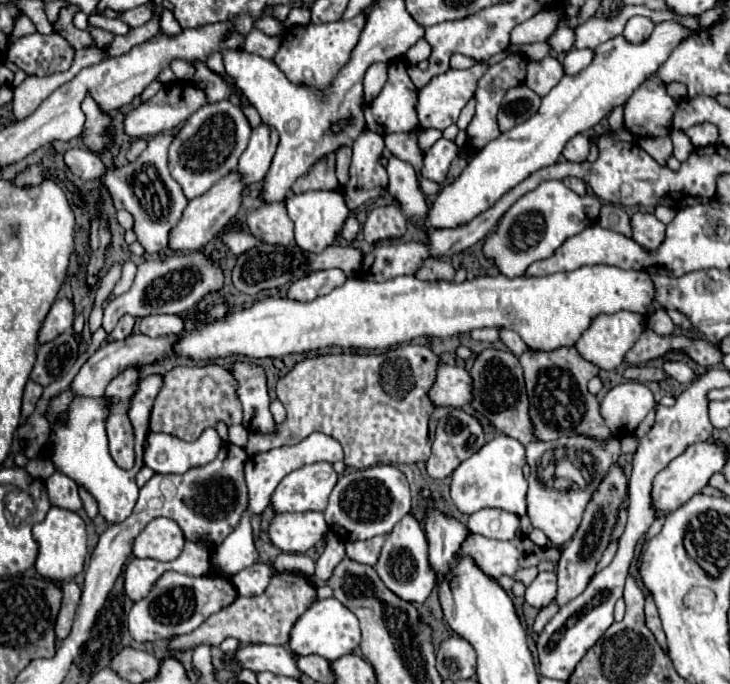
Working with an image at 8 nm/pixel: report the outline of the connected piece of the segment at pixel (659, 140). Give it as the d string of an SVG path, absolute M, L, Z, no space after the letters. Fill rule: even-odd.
M656 137L656 139L640 139L640 147L652 155L658 163L666 165L666 155L672 153L670 137Z

